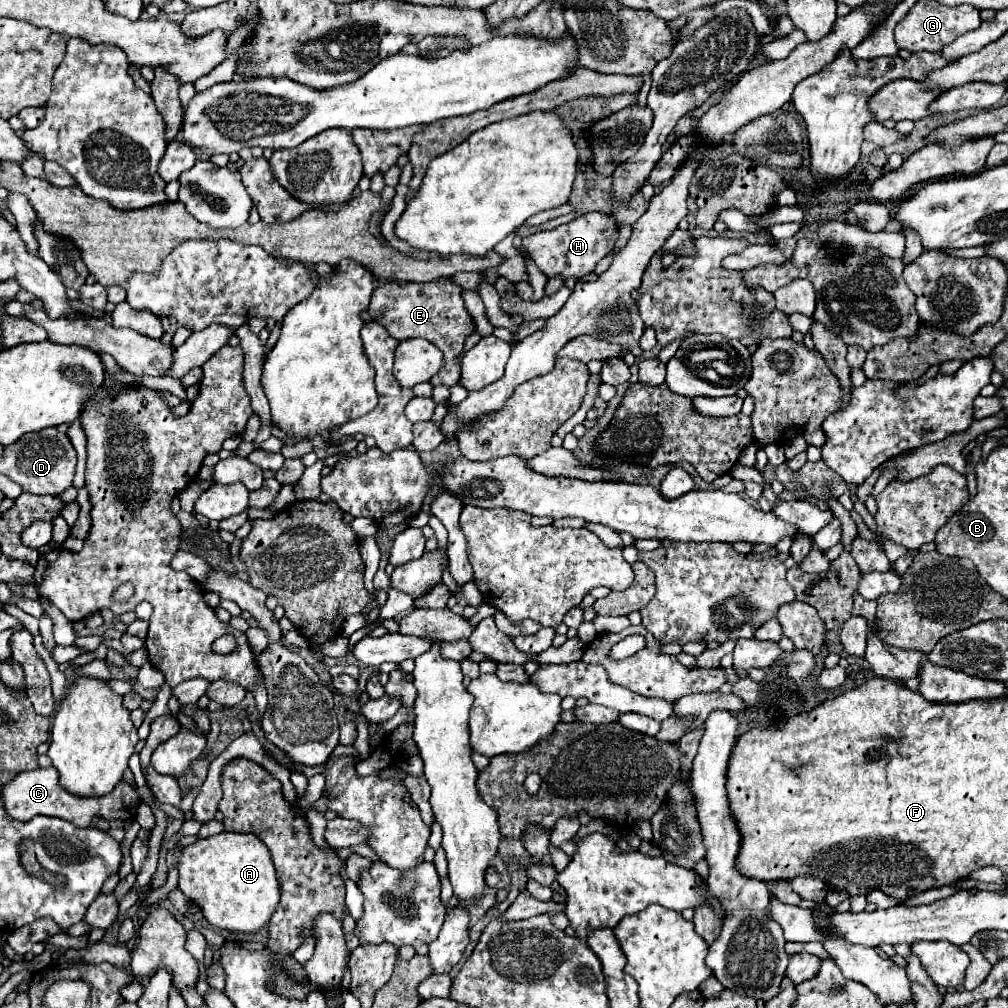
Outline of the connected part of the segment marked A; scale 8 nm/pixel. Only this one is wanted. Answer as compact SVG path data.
M221 832L209 838L197 838L195 844L187 846L179 854L179 888L187 898L191 898L207 918L213 928L223 928L229 932L257 932L267 926L275 906L279 904L279 886L275 878L275 868L267 846L255 838L255 834Z

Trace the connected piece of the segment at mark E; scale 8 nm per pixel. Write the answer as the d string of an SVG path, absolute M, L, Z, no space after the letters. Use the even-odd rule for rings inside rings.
M439 278L433 282L417 284L417 282L405 282L403 286L397 280L385 280L379 282L371 296L369 304L369 316L385 326L385 330L397 338L397 340L407 340L407 338L425 338L433 342L441 352L443 352L443 362L445 368L441 368L429 382L431 386L455 386L461 378L461 352L465 340L475 332L473 318L469 316L463 296L463 288L453 282L453 278Z

